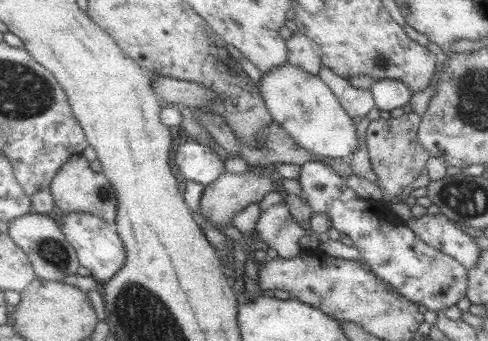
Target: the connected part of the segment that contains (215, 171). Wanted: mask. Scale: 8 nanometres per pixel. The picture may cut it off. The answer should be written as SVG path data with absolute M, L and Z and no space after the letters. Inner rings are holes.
M187 138L186 143L178 146L176 164L186 181L194 181L205 186L216 182L225 171L225 164L219 154L211 146L203 146L199 142Z

